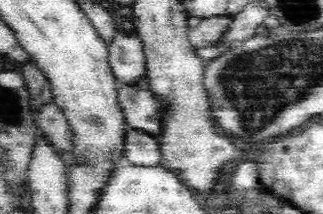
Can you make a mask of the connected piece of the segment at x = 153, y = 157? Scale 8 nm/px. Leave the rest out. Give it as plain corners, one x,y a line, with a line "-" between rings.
126,129
121,153
121,157
125,157
131,166
154,168
161,163
154,135
141,131

